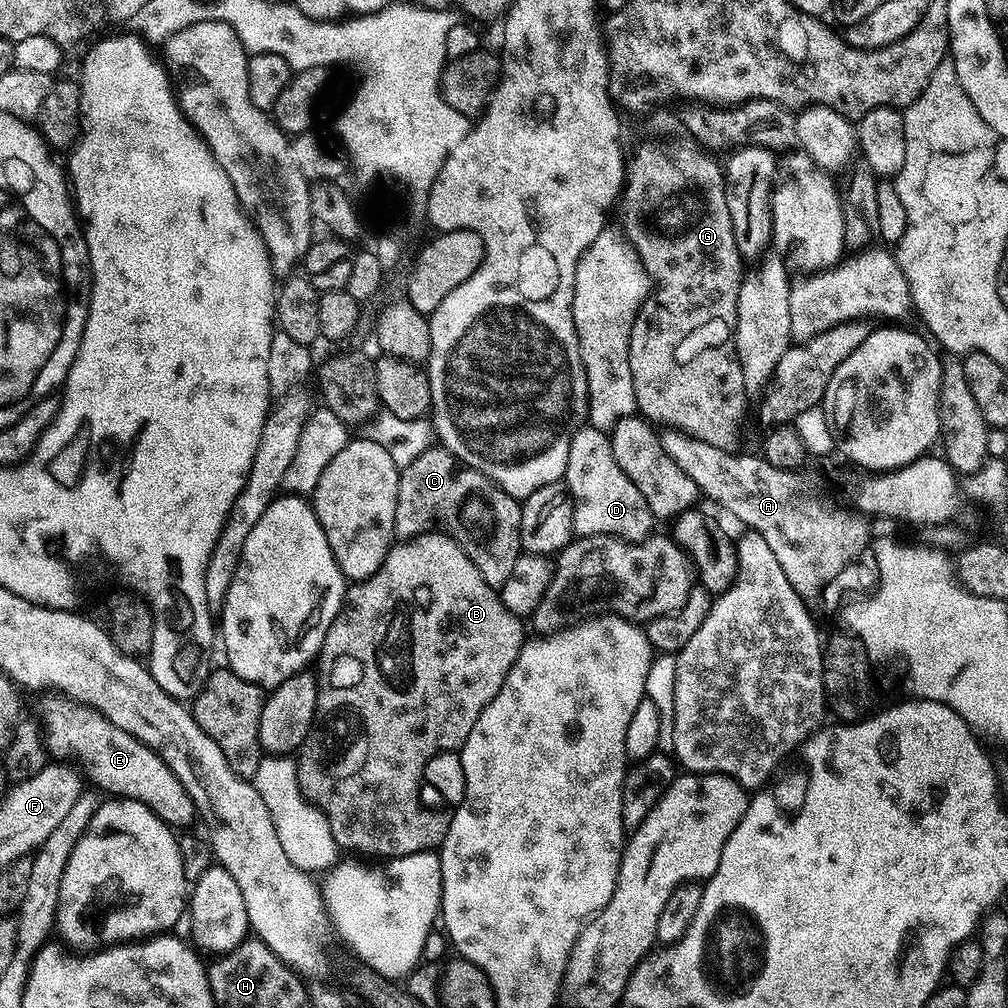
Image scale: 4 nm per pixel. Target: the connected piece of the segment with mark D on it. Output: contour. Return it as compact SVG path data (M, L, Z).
M581 426L570 444L563 483L572 497L572 531L581 536L617 536L620 540L639 542L653 535L654 517L646 498L626 478L614 458L609 433L591 426Z

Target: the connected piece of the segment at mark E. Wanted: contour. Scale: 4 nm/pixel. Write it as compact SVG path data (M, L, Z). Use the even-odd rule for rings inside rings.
M50 695L54 696L48 696L41 702L41 717L39 716L42 721L44 746L49 757L60 762L75 762L74 760L77 760L80 763L80 766L78 765L79 771L86 777L89 785L90 783L97 784L102 791L108 792L104 794L112 798L142 802L159 820L163 820L173 829L180 830L183 824L188 824L192 819L194 821L197 819L198 813L190 794L186 794L182 782L175 774L173 765L171 763L168 765L169 761L165 757L160 756L145 741L134 738L129 732L114 726L114 722L107 720L100 712L95 712L94 709L86 707L85 704L76 703L67 695Z

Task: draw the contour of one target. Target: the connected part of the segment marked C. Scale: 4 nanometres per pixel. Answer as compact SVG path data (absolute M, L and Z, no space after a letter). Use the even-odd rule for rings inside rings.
M442 446L428 448L401 469L398 501L395 502L395 532L396 536L408 539L425 531L420 524L430 524L448 534L467 533L469 522L462 517L467 514L468 499L477 500L486 511L492 515L490 525L495 531L494 546L489 552L486 562L486 574L493 578L503 578L510 574L514 562L522 555L520 547L520 505L517 497L506 494L497 488L491 480L487 480L481 472L473 468L461 467L452 453Z

